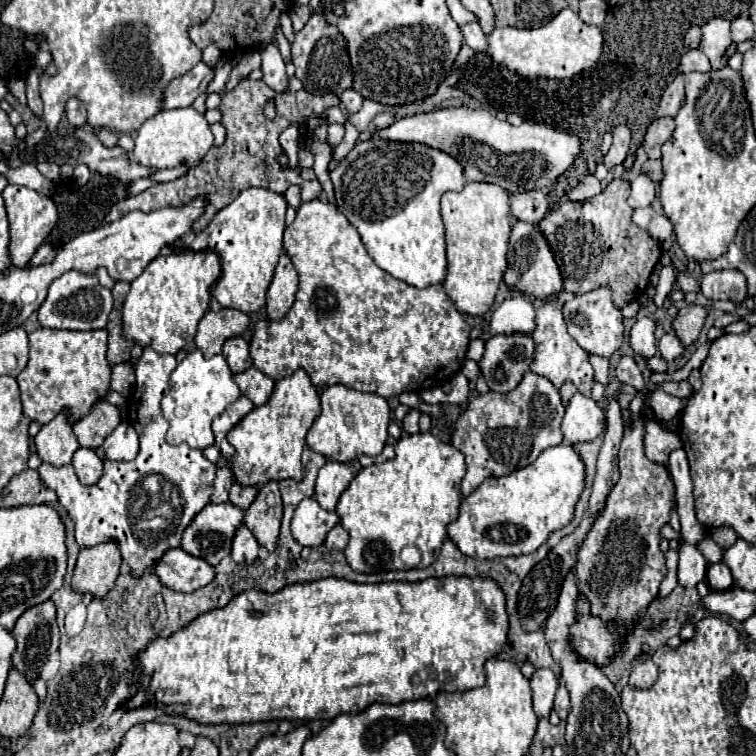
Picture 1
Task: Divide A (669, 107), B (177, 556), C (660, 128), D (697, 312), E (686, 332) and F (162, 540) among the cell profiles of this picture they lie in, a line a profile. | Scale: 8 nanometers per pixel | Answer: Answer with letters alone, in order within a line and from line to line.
A
B
C
D E
F

